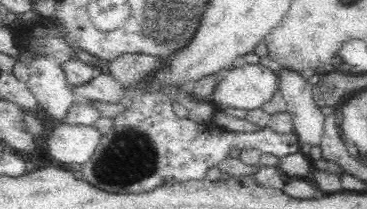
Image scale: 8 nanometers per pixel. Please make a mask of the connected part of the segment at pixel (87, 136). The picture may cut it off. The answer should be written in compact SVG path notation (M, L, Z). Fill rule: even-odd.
M61 121L47 139L47 152L61 165L82 164L92 156L101 135L94 125L72 125Z

